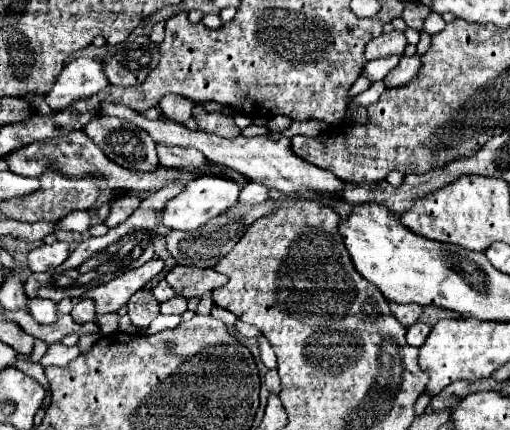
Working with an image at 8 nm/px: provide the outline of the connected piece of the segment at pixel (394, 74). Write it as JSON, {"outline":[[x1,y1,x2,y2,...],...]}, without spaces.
{"outline":[[415,54,415,56,403,56,401,62,385,76,385,84,389,88,397,88,399,82,405,82,407,80,413,80,421,70,421,56]]}

